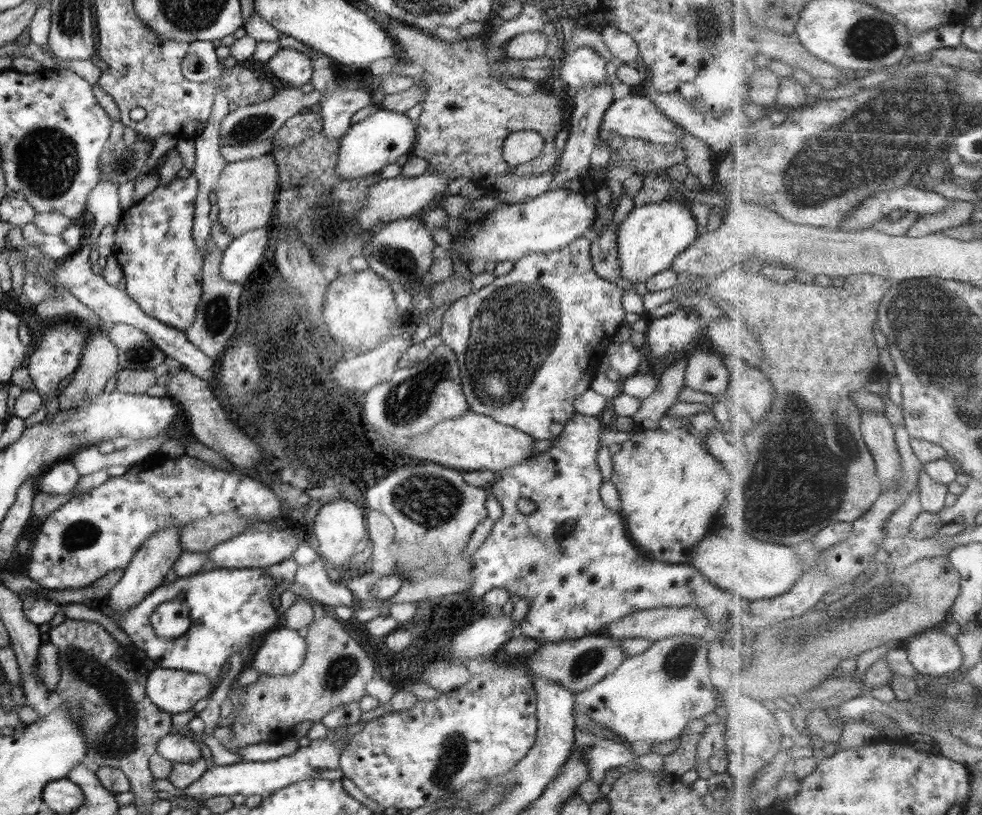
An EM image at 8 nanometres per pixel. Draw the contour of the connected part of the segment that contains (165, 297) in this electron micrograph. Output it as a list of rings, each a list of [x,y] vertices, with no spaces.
[[[193,173],[186,178],[175,178],[172,182],[168,182],[165,186],[159,185],[153,192],[150,192],[141,202],[134,204],[131,208],[124,211],[120,215],[120,221],[115,226],[113,255],[116,257],[118,264],[123,272],[123,279],[125,284],[125,292],[139,305],[139,308],[164,324],[170,325],[179,331],[186,332],[186,329],[194,323],[196,319],[196,312],[200,298],[202,295],[202,261],[204,261],[204,254],[198,250],[198,245],[194,243],[193,238],[193,216],[195,211],[195,201],[198,195],[198,182],[193,176]]]

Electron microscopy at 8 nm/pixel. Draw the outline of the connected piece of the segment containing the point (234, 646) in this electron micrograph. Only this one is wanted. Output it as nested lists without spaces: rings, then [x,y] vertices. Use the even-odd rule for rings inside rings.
[[[264,568],[202,570],[187,577],[178,577],[172,583],[162,583],[146,596],[141,603],[130,609],[112,609],[103,606],[100,610],[126,632],[135,649],[144,651],[157,668],[197,673],[215,681],[222,672],[224,663],[240,650],[254,651],[258,641],[279,626],[279,601],[274,603],[276,583]],[[184,592],[192,625],[181,638],[166,639],[156,634],[149,622],[150,615],[160,604],[170,602]]]

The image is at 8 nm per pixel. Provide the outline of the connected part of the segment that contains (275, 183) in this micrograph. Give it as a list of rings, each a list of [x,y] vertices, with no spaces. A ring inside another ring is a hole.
[[[272,152],[256,159],[228,163],[222,170],[215,191],[216,204],[220,209],[217,221],[231,239],[251,231],[272,228],[279,192],[279,173]]]

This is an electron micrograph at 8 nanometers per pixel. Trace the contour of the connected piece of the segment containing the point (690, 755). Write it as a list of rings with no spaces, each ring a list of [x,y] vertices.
[[[702,719],[692,720],[678,738],[680,746],[663,758],[663,768],[672,776],[681,778],[688,770],[695,768],[697,758],[697,742],[707,724]]]

